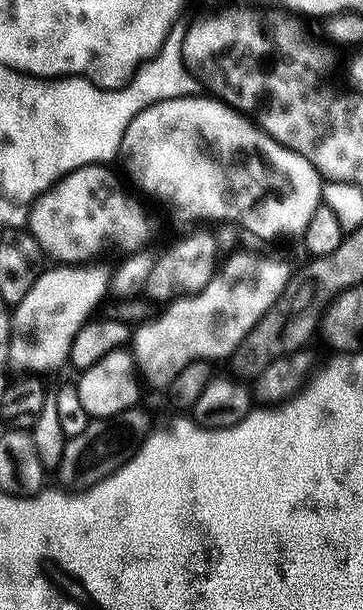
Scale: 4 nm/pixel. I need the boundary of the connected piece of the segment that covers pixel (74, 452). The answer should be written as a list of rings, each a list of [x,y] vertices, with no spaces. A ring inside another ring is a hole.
[[[133,408],[115,414],[112,418],[97,418],[89,421],[86,432],[67,439],[58,467],[61,482],[59,485],[72,492],[83,492],[92,486],[97,486],[99,482],[118,472],[118,468],[127,464],[150,433],[148,414],[140,409]]]

